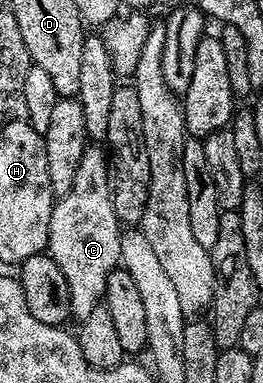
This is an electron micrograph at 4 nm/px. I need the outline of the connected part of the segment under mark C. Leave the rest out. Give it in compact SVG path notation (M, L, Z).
M88 147L80 159L80 167L76 167L76 179L72 179L72 187L67 193L61 194L54 202L54 210L50 216L48 227L48 252L60 271L64 271L64 279L68 281L68 295L70 296L71 318L81 319L96 311L98 305L103 304L106 296L108 275L119 268L120 239L124 232L116 215L112 181L108 176L108 161L98 147Z

